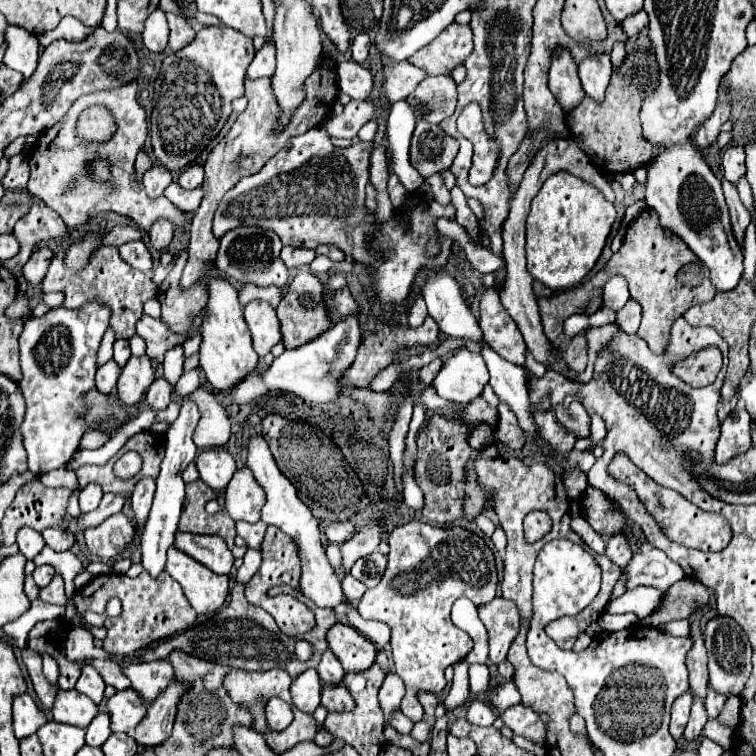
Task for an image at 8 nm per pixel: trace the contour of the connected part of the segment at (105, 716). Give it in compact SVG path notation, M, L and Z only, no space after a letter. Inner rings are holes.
M99 711L97 717L95 717L95 719L89 723L89 727L87 727L87 737L85 737L85 741L87 741L87 745L91 745L91 747L101 747L101 745L107 741L109 735L111 735L111 729L109 729L109 713Z

